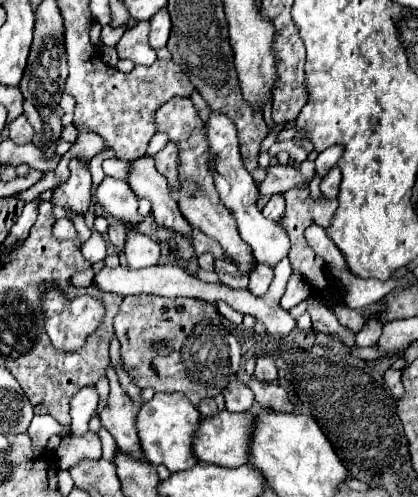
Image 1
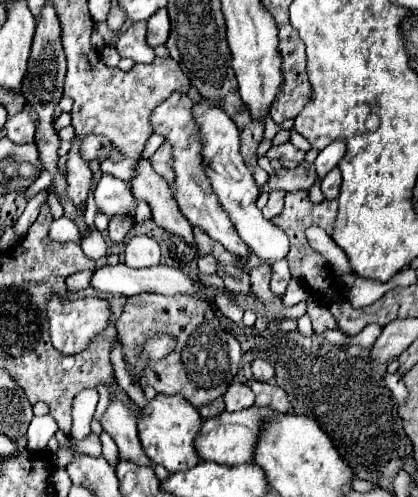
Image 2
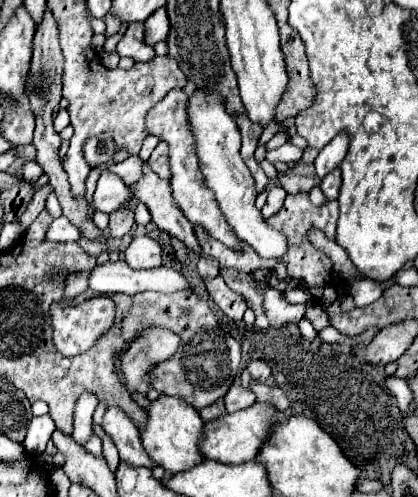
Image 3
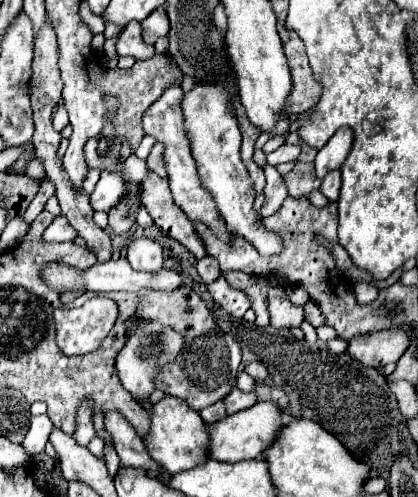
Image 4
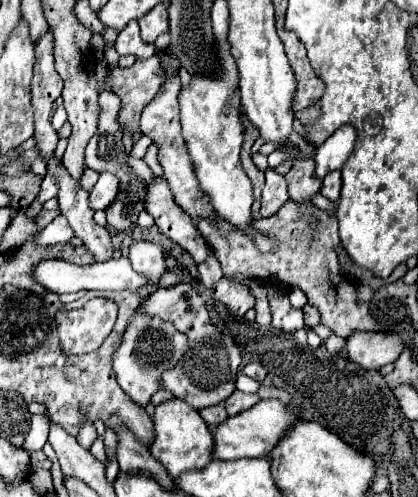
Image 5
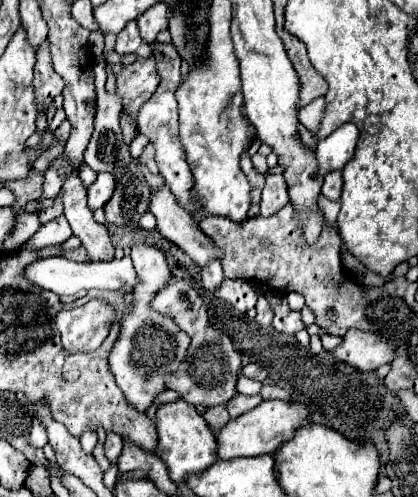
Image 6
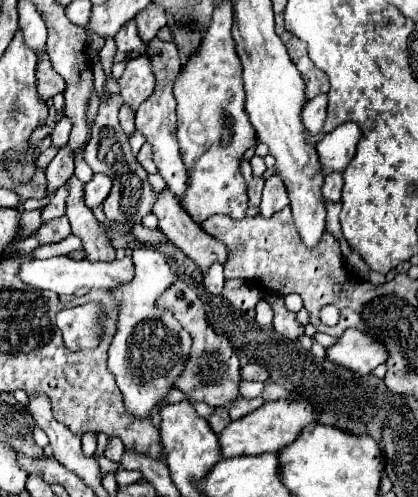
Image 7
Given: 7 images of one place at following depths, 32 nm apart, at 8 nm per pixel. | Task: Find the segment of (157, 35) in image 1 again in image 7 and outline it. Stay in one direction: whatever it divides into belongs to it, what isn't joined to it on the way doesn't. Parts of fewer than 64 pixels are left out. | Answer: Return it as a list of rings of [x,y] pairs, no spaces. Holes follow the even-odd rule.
[[[152,4],[152,8],[146,8],[146,10],[140,12],[140,16],[136,16],[134,20],[136,20],[136,24],[138,24],[140,38],[142,38],[144,42],[156,38],[158,30],[168,24],[166,12],[164,12],[164,8],[158,6],[158,4]]]

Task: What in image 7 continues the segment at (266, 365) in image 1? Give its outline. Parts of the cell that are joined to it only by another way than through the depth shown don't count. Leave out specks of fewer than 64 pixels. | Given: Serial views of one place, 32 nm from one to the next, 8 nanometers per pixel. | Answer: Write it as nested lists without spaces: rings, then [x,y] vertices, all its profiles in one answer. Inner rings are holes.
[[[246,364],[242,368],[242,378],[244,380],[258,380],[258,382],[266,382],[268,378],[268,370],[260,364]]]

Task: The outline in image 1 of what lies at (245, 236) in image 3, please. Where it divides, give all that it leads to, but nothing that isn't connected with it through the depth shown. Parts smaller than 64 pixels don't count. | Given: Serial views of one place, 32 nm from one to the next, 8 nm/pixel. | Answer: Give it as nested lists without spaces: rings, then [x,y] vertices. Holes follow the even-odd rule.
[[[212,112],[208,122],[204,122],[204,126],[206,126],[206,132],[208,132],[210,154],[212,154],[212,172],[214,172],[216,190],[220,194],[220,200],[226,204],[226,208],[232,210],[232,214],[234,214],[234,218],[238,222],[240,236],[242,236],[242,240],[246,244],[252,246],[254,258],[260,264],[266,264],[266,266],[274,268],[284,256],[288,256],[290,240],[288,240],[288,234],[284,232],[284,228],[280,224],[264,218],[262,212],[256,206],[258,188],[254,184],[254,178],[248,174],[248,170],[244,168],[244,164],[240,160],[236,128],[234,128],[230,118],[226,118],[224,114],[218,114],[218,112]]]

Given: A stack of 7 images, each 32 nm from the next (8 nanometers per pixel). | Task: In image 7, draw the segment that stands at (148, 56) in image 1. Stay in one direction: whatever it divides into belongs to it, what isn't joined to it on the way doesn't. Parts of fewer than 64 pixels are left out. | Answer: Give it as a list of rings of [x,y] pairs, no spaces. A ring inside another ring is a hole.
[[[134,20],[124,24],[124,28],[116,34],[116,48],[118,48],[118,52],[124,52],[124,54],[138,52],[144,56],[148,52],[148,46],[138,36],[138,28],[136,28]]]

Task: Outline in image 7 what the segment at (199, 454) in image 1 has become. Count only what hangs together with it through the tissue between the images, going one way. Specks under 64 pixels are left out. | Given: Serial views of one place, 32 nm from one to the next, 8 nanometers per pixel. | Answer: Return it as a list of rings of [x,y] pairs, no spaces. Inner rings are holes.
[[[272,400],[264,402],[254,412],[230,422],[220,434],[220,452],[222,458],[234,458],[234,456],[258,456],[264,452],[278,452],[280,446],[290,444],[298,434],[300,428],[316,424],[316,416],[312,416],[312,408],[304,404],[304,400]]]

